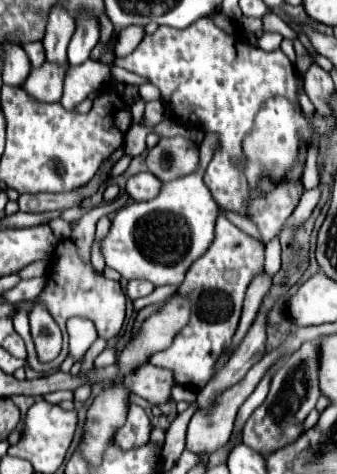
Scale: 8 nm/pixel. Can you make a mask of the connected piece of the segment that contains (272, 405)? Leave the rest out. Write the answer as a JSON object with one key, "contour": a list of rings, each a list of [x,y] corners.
{"contour":[[[307,341],[303,343],[291,357],[285,359],[281,369],[273,375],[271,389],[267,399],[263,401],[261,407],[253,411],[249,421],[245,423],[243,429],[243,443],[253,447],[255,451],[261,451],[263,455],[273,453],[273,449],[283,447],[301,433],[301,423],[305,417],[293,417],[293,409],[315,409],[317,399],[321,397],[319,389],[319,343],[317,341]]]}

